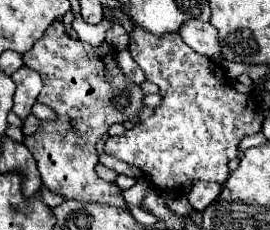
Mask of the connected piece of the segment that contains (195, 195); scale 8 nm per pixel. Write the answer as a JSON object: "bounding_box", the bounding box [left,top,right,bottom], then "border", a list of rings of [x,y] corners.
{"bounding_box":[188,182,222,212],"border":[[[196,182],[192,186],[192,190],[188,192],[188,202],[190,202],[190,206],[194,210],[202,212],[220,194],[220,190],[222,190],[220,184],[202,184],[202,182]]]}

